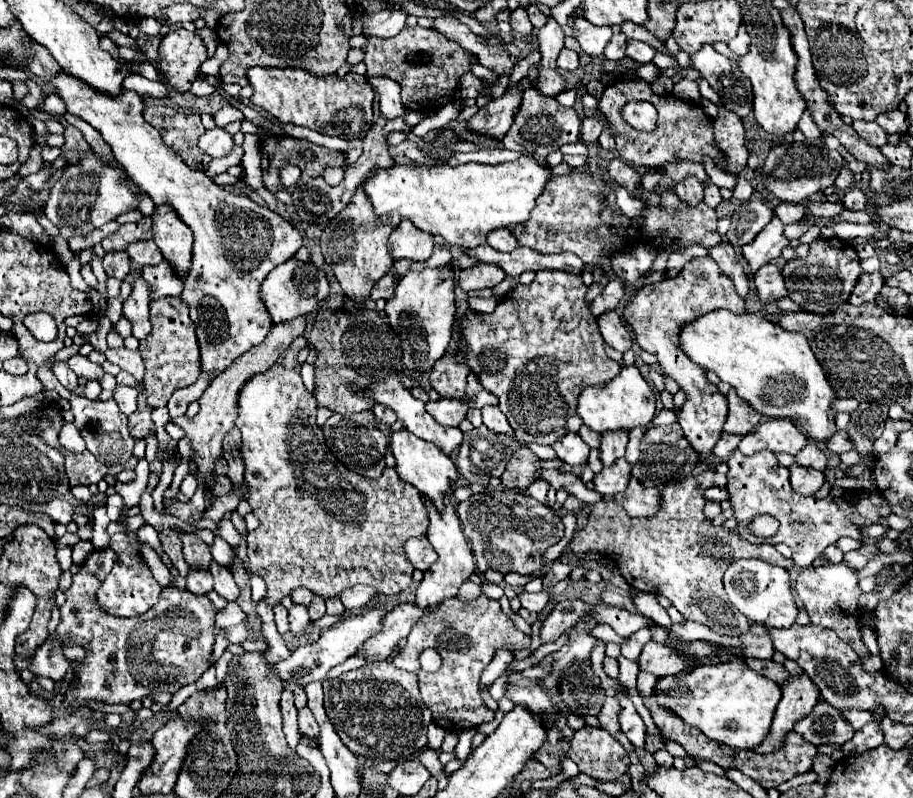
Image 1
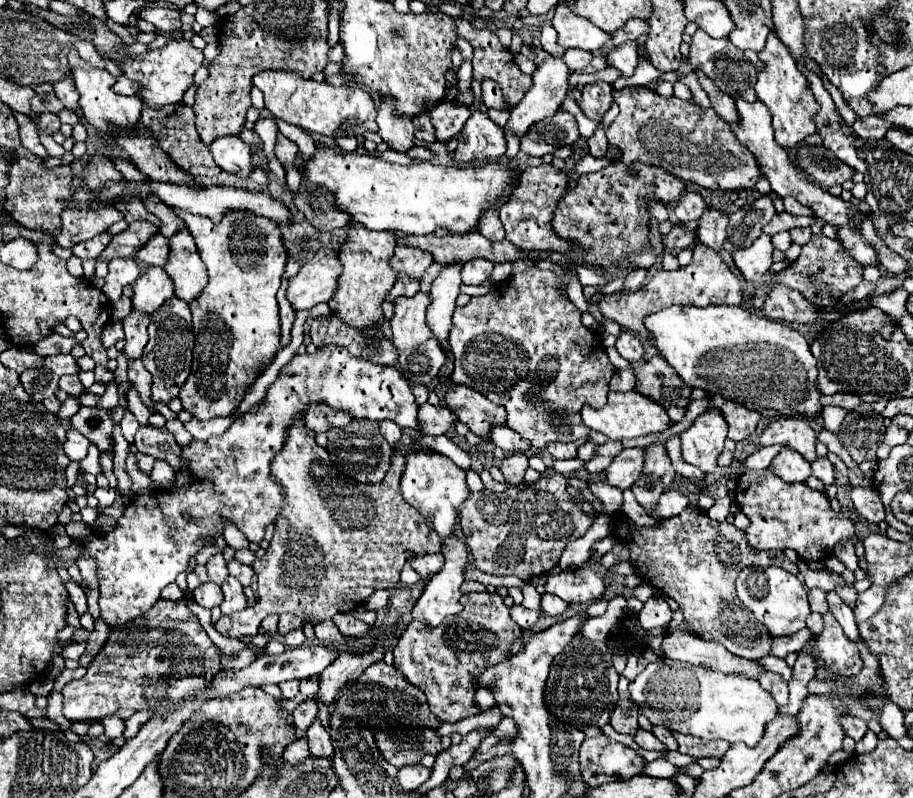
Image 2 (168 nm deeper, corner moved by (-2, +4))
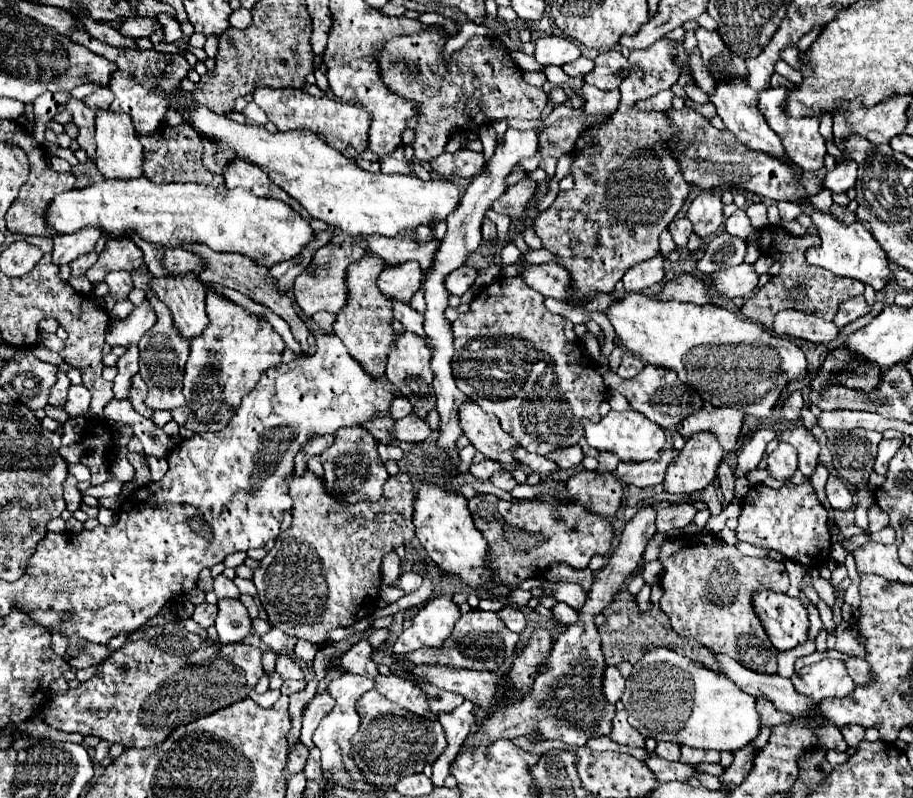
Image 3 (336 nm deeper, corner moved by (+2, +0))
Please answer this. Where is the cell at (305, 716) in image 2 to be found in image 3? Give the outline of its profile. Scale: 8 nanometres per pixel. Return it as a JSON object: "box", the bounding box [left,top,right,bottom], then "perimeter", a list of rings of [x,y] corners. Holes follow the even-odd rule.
{"box":[285,741,309,779],"perimeter":[[[297,741],[297,745],[289,751],[289,757],[287,757],[285,779],[289,779],[293,773],[297,773],[297,771],[301,771],[305,767],[307,755],[309,755],[309,749],[303,745],[303,741]]]}

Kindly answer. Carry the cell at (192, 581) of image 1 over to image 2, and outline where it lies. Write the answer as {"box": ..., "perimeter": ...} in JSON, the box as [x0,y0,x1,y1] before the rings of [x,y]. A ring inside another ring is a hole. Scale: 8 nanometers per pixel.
{"box":[193,583,223,609],"perimeter":[[[203,583],[201,587],[197,587],[195,591],[193,591],[193,599],[201,605],[201,607],[205,607],[205,609],[213,609],[213,607],[217,607],[217,605],[221,605],[221,601],[223,601],[223,593],[221,593],[221,587],[219,585],[215,585],[215,583]]]}

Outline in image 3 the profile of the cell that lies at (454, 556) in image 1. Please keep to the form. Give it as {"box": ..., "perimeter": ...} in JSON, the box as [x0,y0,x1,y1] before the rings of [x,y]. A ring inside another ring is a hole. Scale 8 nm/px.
{"box":[393,595,461,653],"perimeter":[[[439,595],[427,601],[415,613],[411,627],[399,635],[393,645],[393,651],[409,653],[425,645],[441,647],[459,617],[461,613],[459,607],[453,603],[453,595]]]}

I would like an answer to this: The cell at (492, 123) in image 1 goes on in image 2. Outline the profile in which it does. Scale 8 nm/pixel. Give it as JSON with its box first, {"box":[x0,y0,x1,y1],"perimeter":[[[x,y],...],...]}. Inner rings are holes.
{"box":[453,111,505,163],"perimeter":[[[475,111],[461,131],[459,147],[453,153],[453,159],[457,163],[497,161],[503,155],[505,155],[503,129],[497,127],[487,113]]]}

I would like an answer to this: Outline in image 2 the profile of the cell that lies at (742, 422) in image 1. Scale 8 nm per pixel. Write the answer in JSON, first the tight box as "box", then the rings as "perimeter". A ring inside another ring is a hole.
{"box":[709,395,761,441],"perimeter":[[[713,395],[709,407],[721,411],[723,419],[729,425],[729,439],[733,439],[733,441],[747,439],[755,431],[759,419],[761,419],[759,413],[755,413],[755,411],[751,411],[751,409],[735,403],[735,401],[723,399],[721,395]]]}

